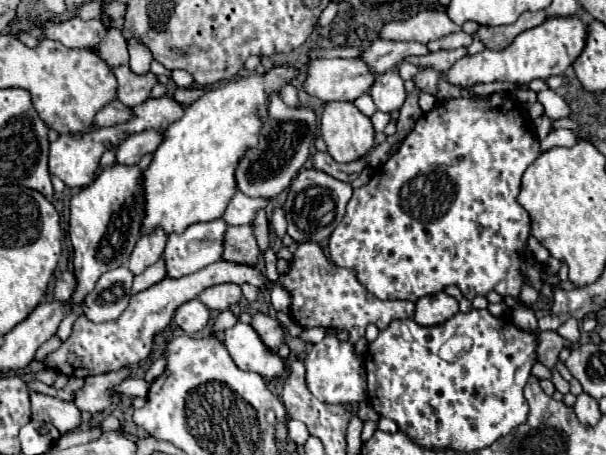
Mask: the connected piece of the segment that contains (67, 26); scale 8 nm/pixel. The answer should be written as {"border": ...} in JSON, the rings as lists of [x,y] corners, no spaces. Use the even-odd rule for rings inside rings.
{"border":[[[72,17],[64,23],[44,23],[42,33],[48,39],[60,41],[62,45],[72,49],[94,49],[106,37],[106,27],[100,19],[86,21],[80,17]]]}

